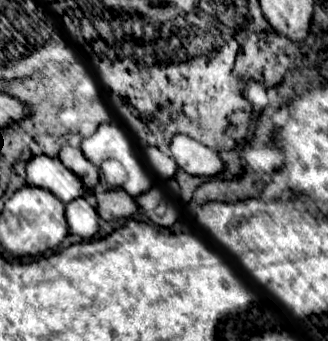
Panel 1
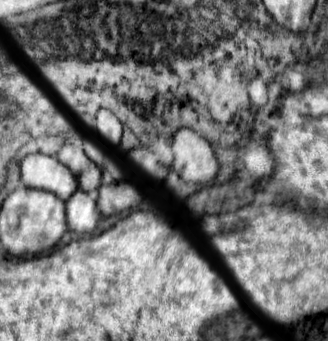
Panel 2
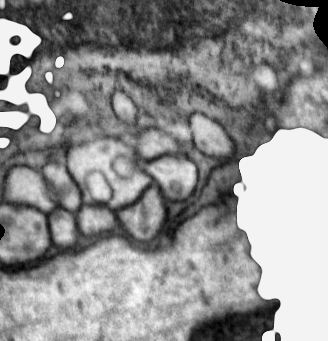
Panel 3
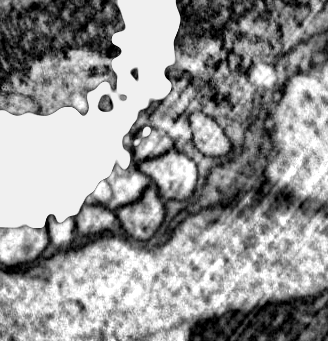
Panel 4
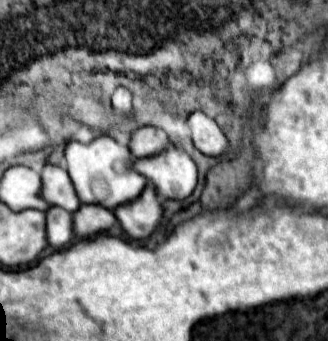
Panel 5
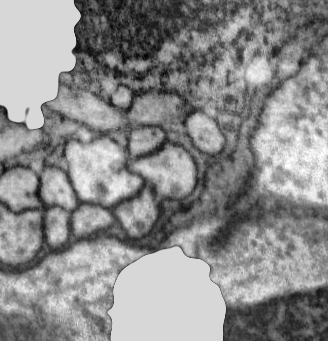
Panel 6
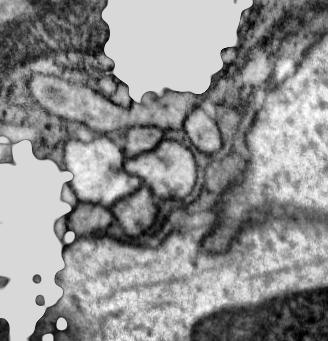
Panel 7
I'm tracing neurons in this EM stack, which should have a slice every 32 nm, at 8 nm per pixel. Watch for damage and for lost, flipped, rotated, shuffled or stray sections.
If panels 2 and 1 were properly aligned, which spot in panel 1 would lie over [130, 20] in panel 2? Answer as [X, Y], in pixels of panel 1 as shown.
[126, 23]

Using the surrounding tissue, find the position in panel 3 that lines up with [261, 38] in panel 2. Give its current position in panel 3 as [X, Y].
[269, 30]

